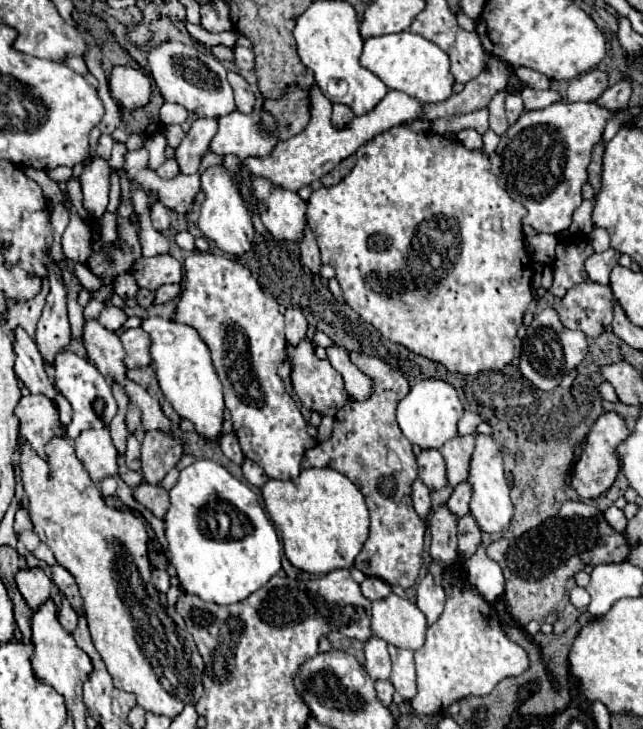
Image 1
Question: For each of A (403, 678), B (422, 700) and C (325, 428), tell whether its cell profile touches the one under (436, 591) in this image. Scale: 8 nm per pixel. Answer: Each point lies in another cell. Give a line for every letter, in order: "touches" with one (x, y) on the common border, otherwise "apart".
A: apart
B: touches (445, 593)
C: apart

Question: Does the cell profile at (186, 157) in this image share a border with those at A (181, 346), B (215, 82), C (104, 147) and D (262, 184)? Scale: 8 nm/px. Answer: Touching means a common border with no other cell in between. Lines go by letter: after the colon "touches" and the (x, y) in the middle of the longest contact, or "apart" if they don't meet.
A: apart
B: touches (207, 117)
C: apart
D: apart

